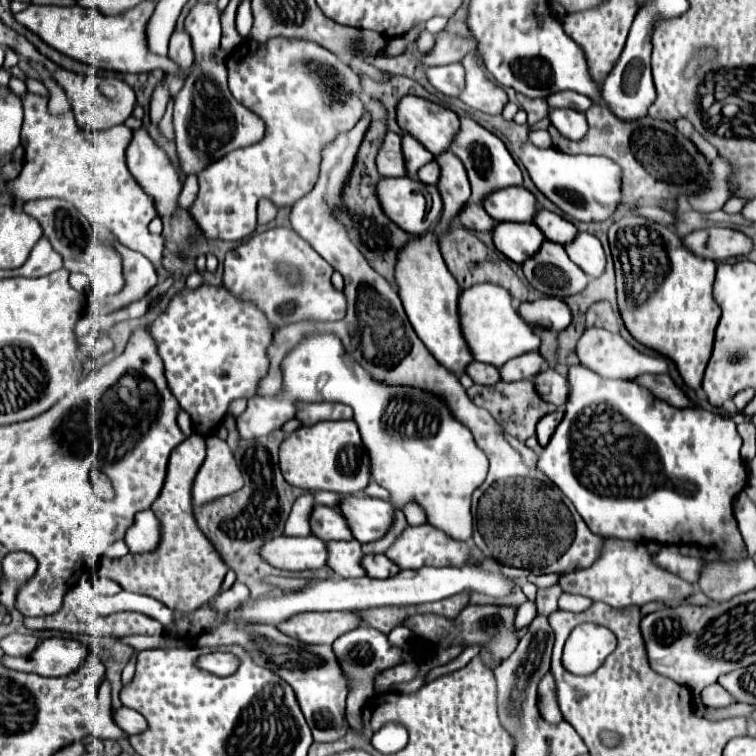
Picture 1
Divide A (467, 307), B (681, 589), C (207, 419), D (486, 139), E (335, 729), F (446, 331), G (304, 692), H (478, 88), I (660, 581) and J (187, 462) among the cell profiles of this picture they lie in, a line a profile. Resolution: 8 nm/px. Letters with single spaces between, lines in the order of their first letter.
A
B I
C
D
E G
F
H
J

